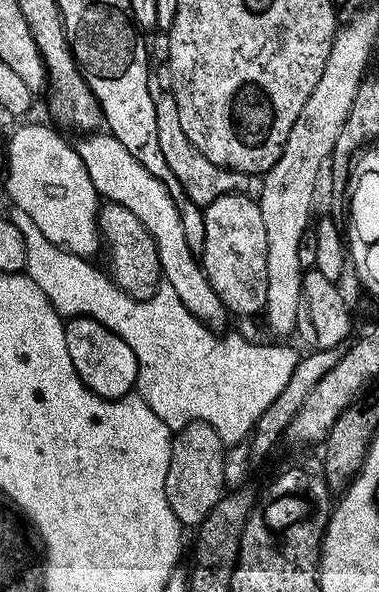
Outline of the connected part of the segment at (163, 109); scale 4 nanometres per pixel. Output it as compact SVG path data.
M165 92L155 101L155 132L159 132L159 152L163 152L163 160L167 160L167 168L175 175L175 180L183 184L183 192L196 206L207 207L224 194L249 194L250 175L238 170L228 170L219 164L211 164L191 140L183 132L183 124L179 124L179 108L175 104L172 93Z

